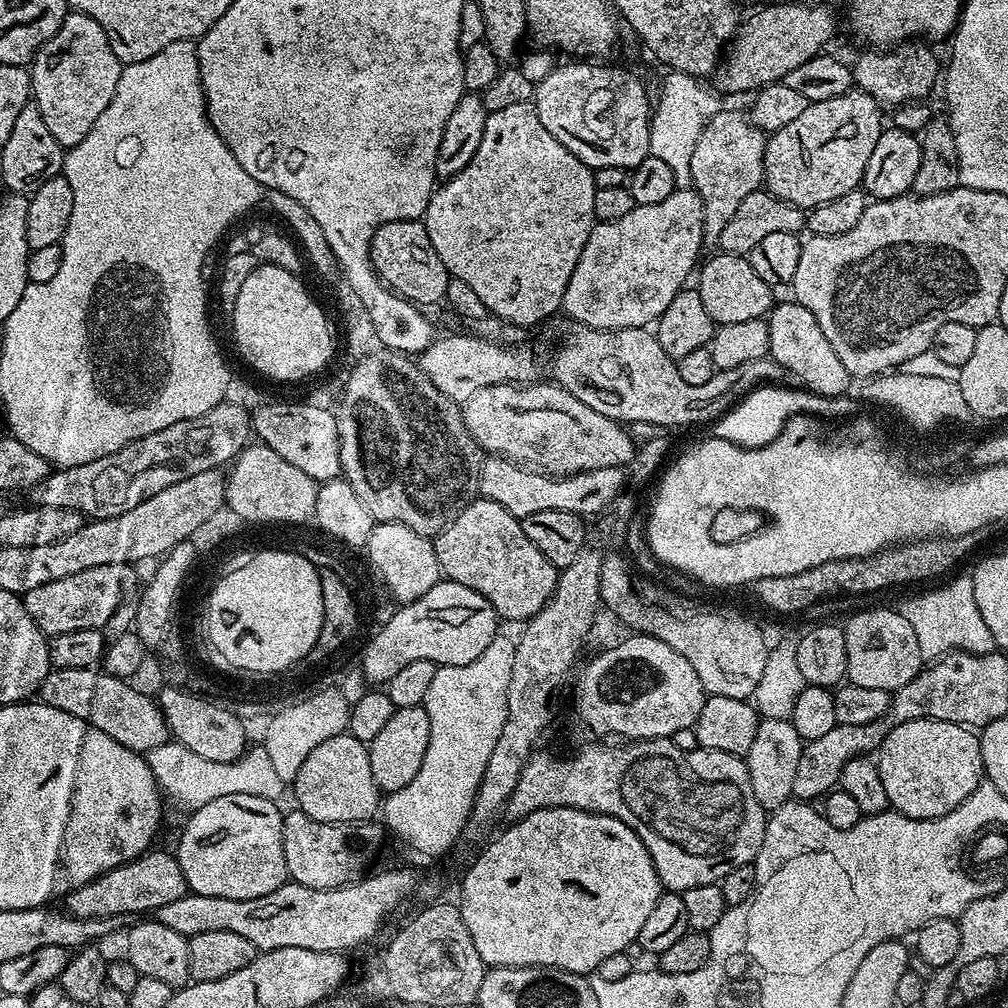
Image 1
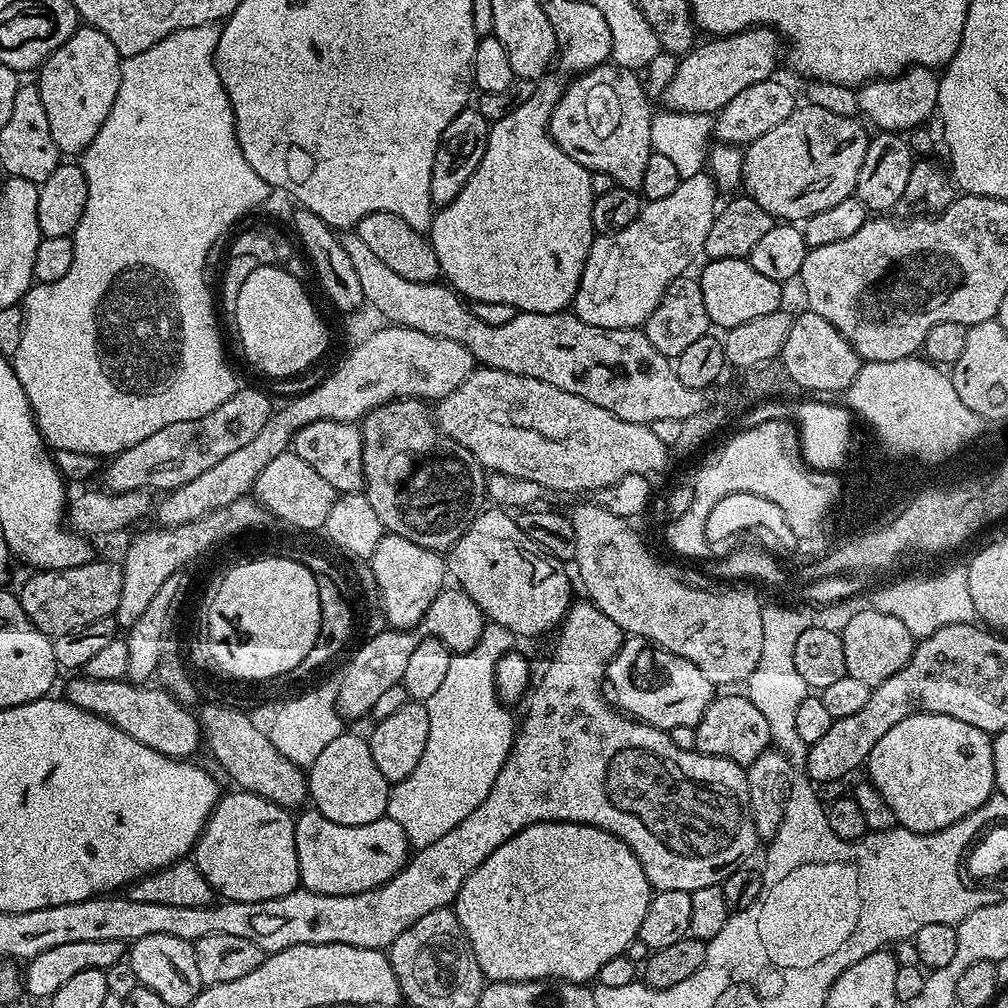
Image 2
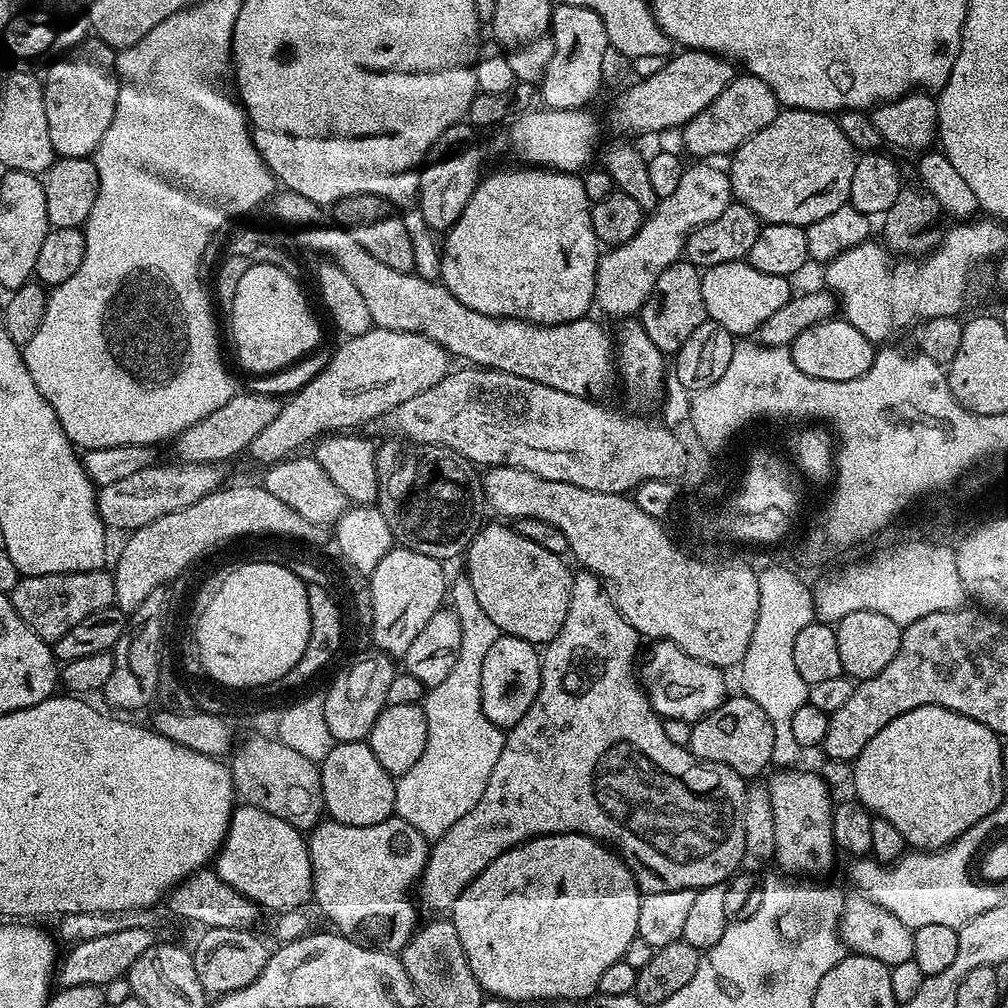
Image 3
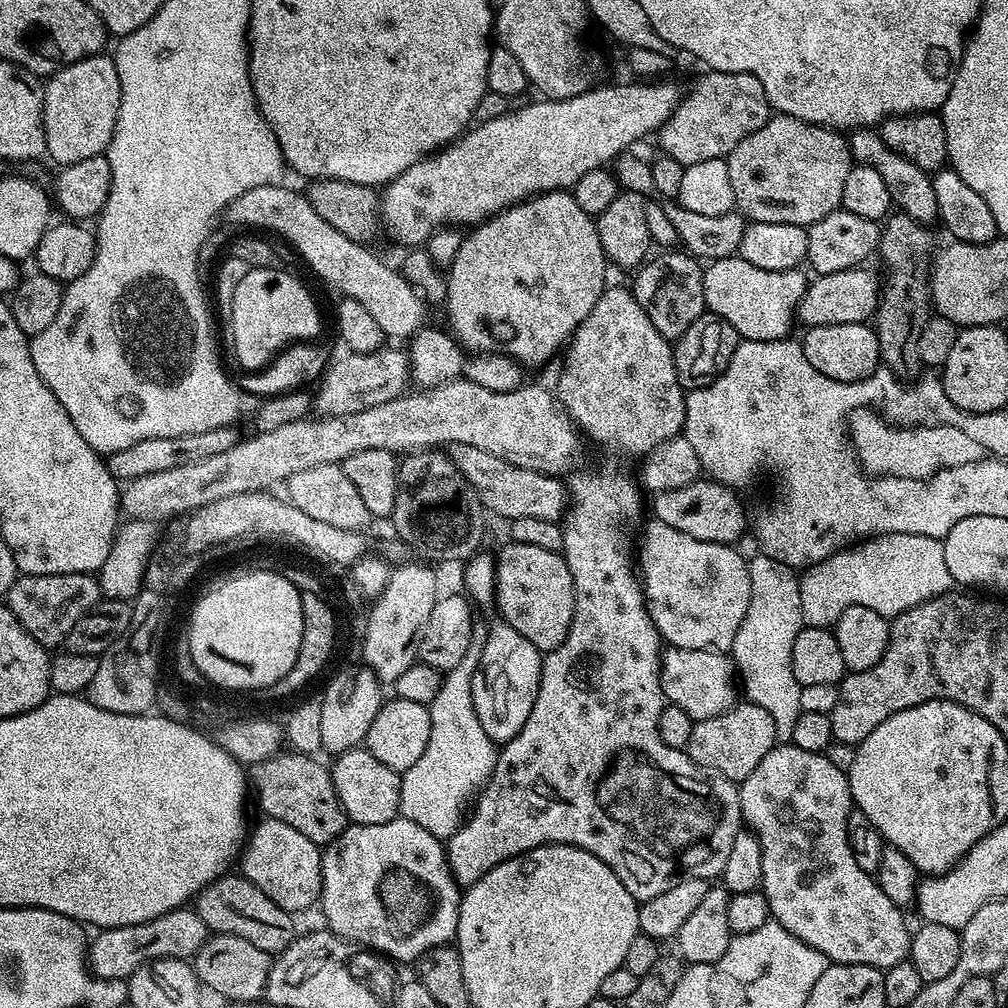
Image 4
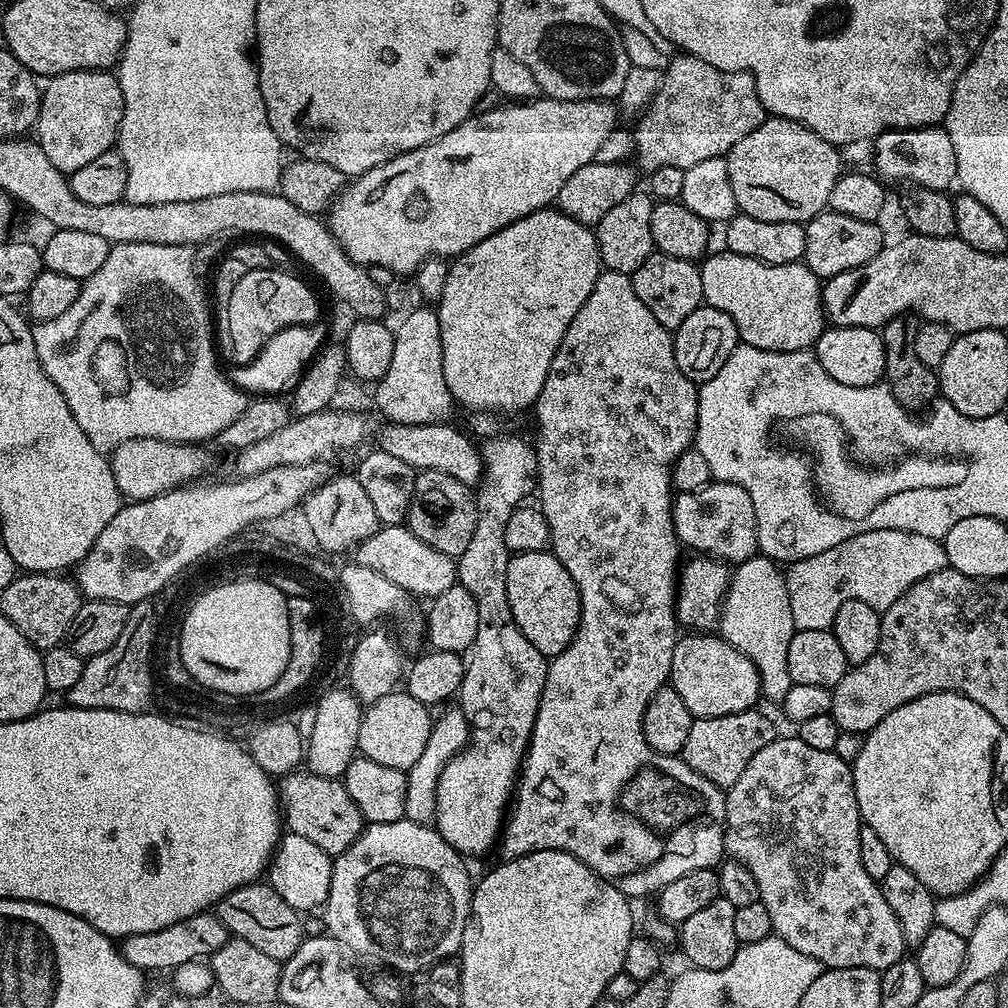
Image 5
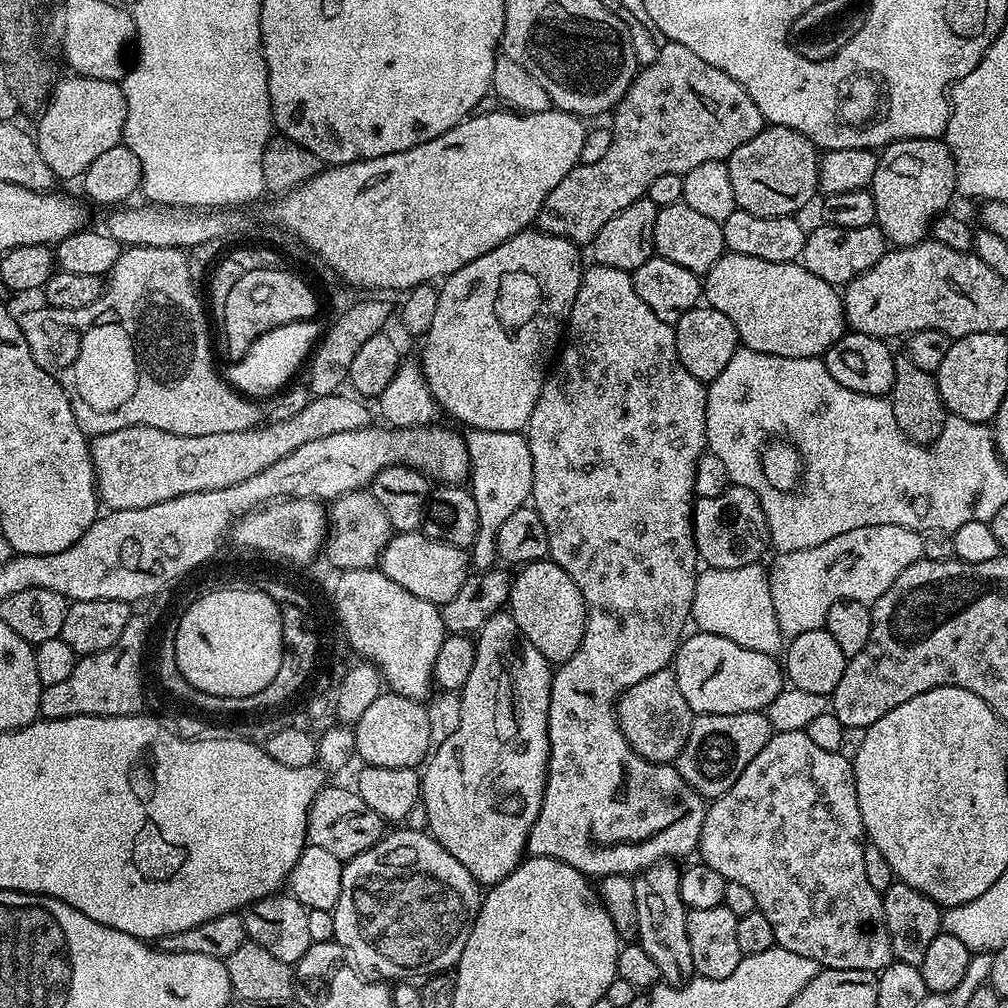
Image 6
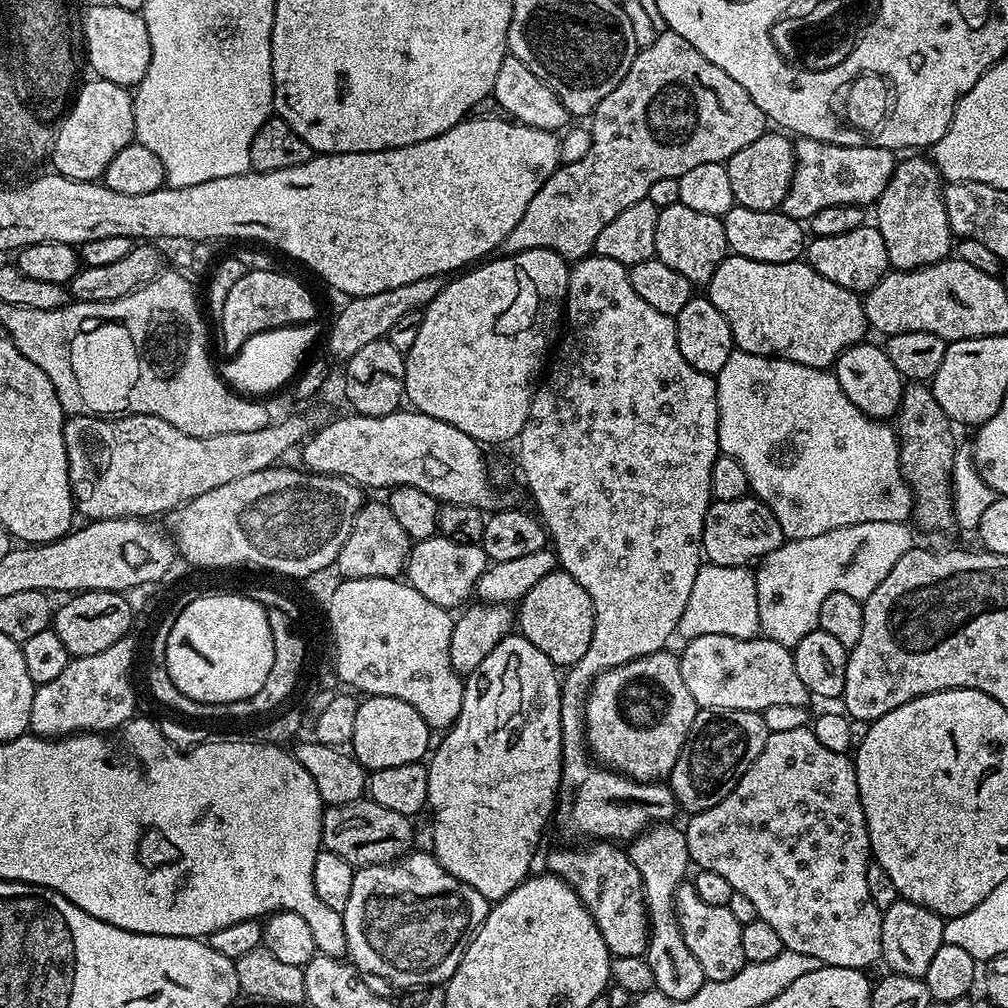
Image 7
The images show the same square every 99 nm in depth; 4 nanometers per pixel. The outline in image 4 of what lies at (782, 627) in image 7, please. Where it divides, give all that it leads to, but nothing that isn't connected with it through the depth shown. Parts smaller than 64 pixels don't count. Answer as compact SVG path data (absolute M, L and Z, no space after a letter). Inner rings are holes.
M922 534L874 536L835 552L800 576L802 614L807 627L827 629L850 606L870 606L878 614L895 618L930 598L944 595L953 584L940 540Z

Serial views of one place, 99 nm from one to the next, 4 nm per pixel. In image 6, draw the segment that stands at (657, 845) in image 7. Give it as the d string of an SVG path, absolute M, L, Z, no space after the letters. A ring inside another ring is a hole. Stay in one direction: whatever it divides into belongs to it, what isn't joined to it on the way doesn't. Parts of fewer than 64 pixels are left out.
M661 862L650 866L632 880L632 885L634 886L634 910L636 911L635 935L638 937L638 942L642 946L642 950L646 950L646 954L650 954L650 958L654 958L654 963L658 965L660 971L661 981L665 984L679 986L693 979L696 967L694 958L690 954L690 938L686 930L688 912L684 907L680 893L681 869L675 868L672 864L675 863Z

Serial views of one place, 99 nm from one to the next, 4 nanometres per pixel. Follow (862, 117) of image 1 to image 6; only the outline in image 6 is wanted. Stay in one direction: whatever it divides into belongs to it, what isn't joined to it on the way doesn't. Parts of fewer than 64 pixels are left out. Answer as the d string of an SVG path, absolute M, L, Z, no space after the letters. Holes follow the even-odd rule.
M768 124L750 142L742 142L726 161L730 170L730 186L734 190L739 211L755 216L796 216L818 196L820 186L820 156L816 145L811 144L798 130L781 124Z

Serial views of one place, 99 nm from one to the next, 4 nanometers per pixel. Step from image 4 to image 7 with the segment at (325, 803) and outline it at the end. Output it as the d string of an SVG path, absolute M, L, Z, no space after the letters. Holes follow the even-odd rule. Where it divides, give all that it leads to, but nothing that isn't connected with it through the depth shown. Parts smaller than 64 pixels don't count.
M361 798L349 804L325 807L320 839L327 851L338 854L338 858L346 858L355 869L367 864L390 864L407 856L413 847L412 824L409 817L386 810L386 806L378 806L378 802L370 798Z

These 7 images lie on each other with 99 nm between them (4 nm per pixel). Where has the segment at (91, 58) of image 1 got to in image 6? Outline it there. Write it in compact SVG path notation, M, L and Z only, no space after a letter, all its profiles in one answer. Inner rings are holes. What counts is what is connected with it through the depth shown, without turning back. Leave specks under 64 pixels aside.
M75 74L69 77L52 88L51 97L42 108L40 125L34 128L36 145L42 158L46 158L46 166L61 181L83 177L94 158L121 143L128 109L123 87L117 81Z

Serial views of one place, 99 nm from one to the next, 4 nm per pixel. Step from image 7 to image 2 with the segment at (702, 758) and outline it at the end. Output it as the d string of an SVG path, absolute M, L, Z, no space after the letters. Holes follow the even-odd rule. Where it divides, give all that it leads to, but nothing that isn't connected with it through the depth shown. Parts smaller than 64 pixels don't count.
M744 694L717 695L711 706L702 714L695 730L697 752L703 752L706 756L726 758L741 766L754 763L763 752L769 751L772 742L770 722L766 722L766 717L759 712L758 706L754 706L754 702L750 702Z

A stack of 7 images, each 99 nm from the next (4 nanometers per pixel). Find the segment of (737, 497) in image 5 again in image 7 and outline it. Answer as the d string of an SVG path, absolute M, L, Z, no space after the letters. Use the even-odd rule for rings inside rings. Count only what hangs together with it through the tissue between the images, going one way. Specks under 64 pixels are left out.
M749 494L734 502L712 501L706 513L702 542L704 543L702 556L707 563L742 568L770 554L770 550L778 550L778 546L784 544L785 538L782 526L778 526L778 518L774 518L768 505Z

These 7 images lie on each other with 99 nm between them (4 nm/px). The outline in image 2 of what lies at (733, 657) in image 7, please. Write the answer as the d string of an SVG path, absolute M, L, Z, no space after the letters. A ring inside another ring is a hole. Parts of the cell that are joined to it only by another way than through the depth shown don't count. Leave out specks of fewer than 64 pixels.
M628 636L608 664L606 680L623 711L644 724L671 730L674 726L695 728L714 699L714 685L694 662L657 648L639 636Z

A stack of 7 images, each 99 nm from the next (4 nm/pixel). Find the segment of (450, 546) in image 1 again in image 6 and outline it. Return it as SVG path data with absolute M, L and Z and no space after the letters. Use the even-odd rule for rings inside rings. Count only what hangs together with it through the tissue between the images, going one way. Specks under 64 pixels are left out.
M545 558L535 560L533 564L525 564L519 569L517 576L511 577L512 589L508 595L507 611L511 612L514 622L525 638L538 650L538 654L546 657L549 665L559 666L566 663L582 646L582 638L586 634L586 622L588 621L588 607L584 604L582 590L574 586L574 578L562 570L552 559Z

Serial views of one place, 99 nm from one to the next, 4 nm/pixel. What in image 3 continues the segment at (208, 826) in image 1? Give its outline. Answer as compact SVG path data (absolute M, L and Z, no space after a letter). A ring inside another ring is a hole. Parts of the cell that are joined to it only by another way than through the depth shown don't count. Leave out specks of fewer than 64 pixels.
M241 803L233 807L224 845L214 857L214 870L226 886L234 886L238 894L250 898L261 909L269 908L272 914L303 909L304 903L312 900L312 867L305 833L290 826L290 822L282 822L282 818L274 818L274 814L266 814L266 810L258 810L258 806Z

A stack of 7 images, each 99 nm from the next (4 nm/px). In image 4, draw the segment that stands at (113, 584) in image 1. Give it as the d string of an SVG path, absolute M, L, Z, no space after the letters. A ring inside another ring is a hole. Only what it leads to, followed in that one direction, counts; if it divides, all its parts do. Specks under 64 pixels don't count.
M86 572L41 576L20 574L10 586L6 603L30 638L34 638L45 650L56 650L63 645L74 622L78 622L78 618L85 616L101 599L99 579Z

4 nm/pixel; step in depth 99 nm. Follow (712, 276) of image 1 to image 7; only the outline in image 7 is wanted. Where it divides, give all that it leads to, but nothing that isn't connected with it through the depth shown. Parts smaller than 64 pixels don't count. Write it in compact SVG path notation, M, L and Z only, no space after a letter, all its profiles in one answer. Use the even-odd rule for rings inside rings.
M729 254L725 256L723 262L718 266L718 270L714 270L714 278L710 278L710 282L706 286L706 298L714 306L718 306L722 318L726 318L726 322L732 331L733 345L739 351L749 352L755 356L775 356L778 360L798 362L802 366L810 366L811 368L831 369L835 365L836 359L846 349L861 343L865 339L864 331L869 331L870 328L868 319L864 313L863 299L857 293L846 290L842 286L836 285L835 282L830 282L830 278L822 278L822 274L818 274L818 270L811 268L803 259L782 262L781 264L771 264L770 262L754 262L750 258L742 258L741 256Z

